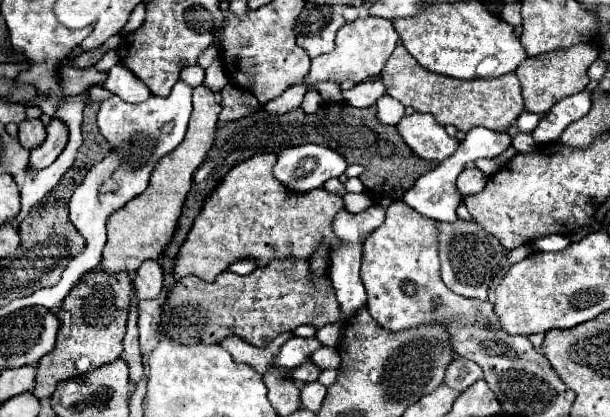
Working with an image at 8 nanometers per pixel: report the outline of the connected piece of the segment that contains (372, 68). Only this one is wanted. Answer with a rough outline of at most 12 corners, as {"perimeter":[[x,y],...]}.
{"perimeter":[[381,17],[337,31],[335,49],[311,59],[305,85],[381,75],[399,35]]}

